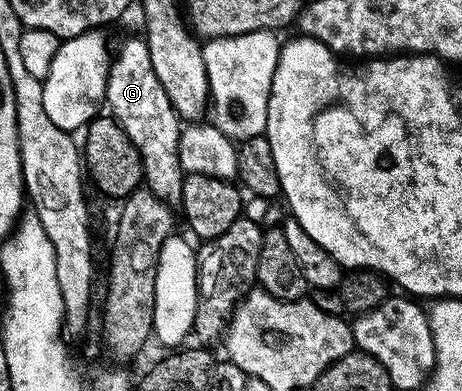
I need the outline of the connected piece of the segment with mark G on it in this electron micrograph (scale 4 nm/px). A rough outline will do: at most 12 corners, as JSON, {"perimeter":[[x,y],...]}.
{"perimeter":[[147,39],[121,42],[104,100],[134,142],[143,183],[176,206],[182,121]]}

